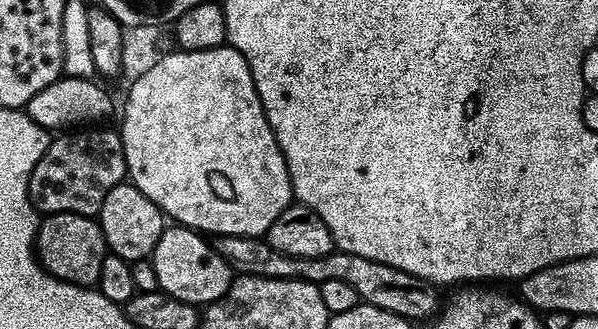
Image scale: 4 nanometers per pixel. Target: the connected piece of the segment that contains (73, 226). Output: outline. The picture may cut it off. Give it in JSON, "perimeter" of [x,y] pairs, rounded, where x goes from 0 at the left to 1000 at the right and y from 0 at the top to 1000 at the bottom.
{"perimeter":[[[84,647],[62,687],[62,739],[59,748],[62,760],[62,787],[67,793],[70,812],[85,836],[92,836],[97,854],[117,854],[120,866],[140,866],[144,872],[161,869],[166,848],[166,821],[172,815],[172,787],[179,778],[179,748],[176,742],[176,717],[169,699],[167,669],[154,660],[140,660],[139,653],[125,653],[124,647]]]}

